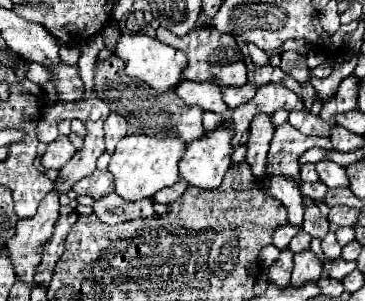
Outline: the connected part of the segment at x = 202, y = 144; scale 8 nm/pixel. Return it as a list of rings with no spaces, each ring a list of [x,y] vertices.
[[[225,119],[217,129],[207,131],[205,137],[189,143],[187,153],[179,161],[181,177],[193,187],[217,189],[231,165],[233,135],[233,121]]]

